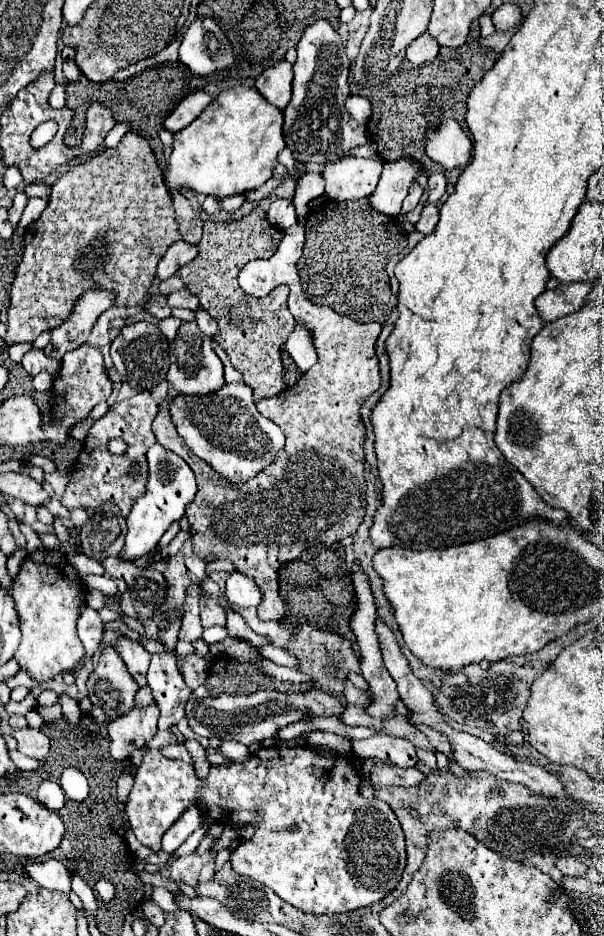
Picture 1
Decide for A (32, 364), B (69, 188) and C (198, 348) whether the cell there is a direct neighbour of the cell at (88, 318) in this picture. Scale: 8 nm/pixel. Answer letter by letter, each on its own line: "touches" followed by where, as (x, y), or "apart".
A: touches (50, 356)
B: touches (81, 295)
C: apart

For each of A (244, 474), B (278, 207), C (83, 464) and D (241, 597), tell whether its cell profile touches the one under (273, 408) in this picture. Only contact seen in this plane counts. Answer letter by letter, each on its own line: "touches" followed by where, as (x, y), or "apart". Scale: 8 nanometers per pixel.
A: touches (211, 465)
B: touches (290, 226)
C: touches (152, 428)
D: touches (254, 581)

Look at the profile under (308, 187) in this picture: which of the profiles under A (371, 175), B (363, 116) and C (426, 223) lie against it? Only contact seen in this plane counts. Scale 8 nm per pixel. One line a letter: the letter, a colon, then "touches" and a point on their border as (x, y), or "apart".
A: touches (323, 184)
B: apart
C: apart

